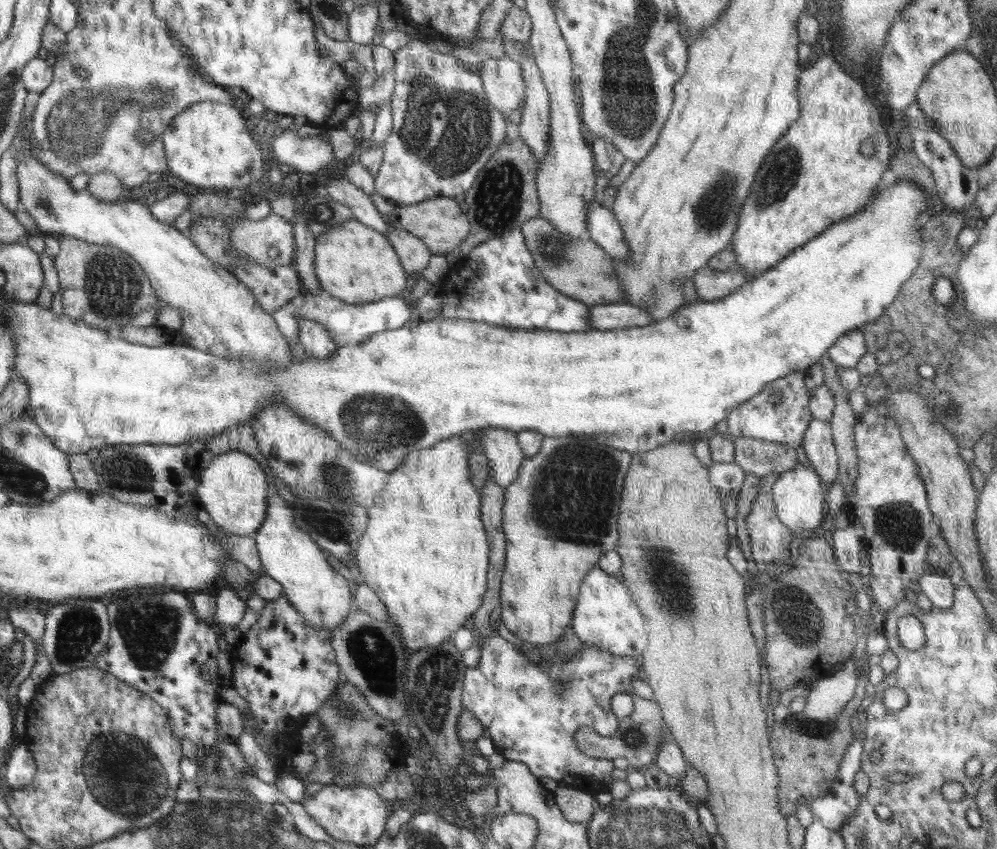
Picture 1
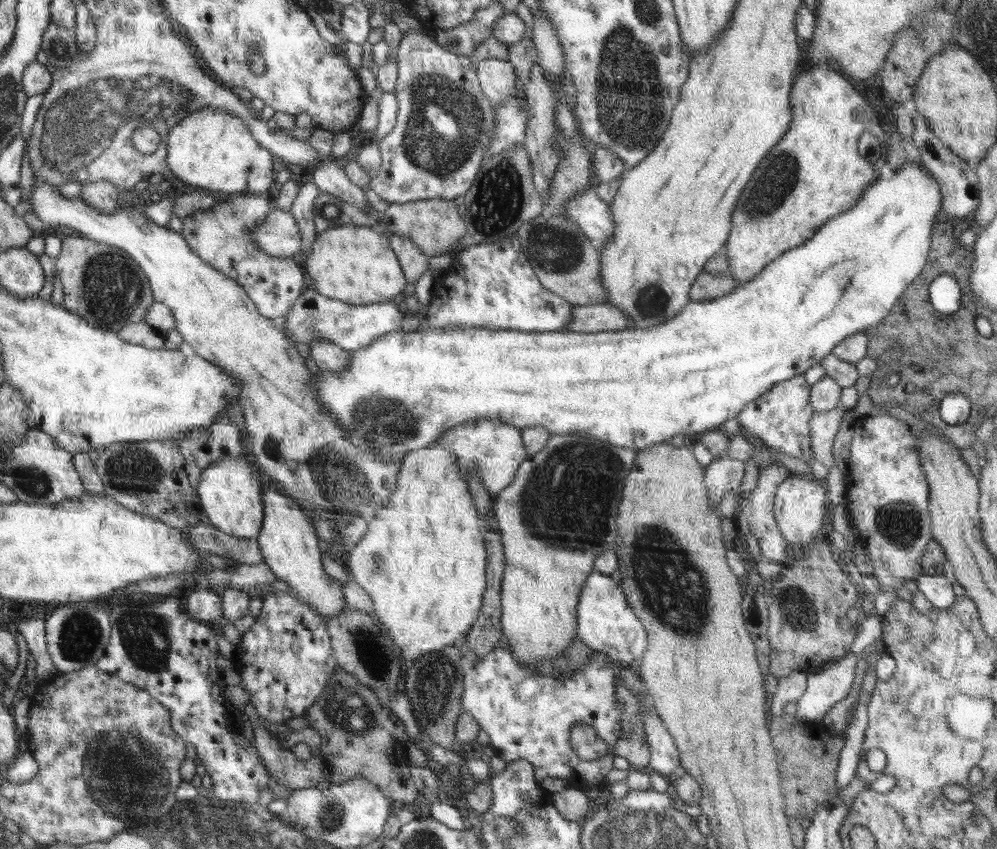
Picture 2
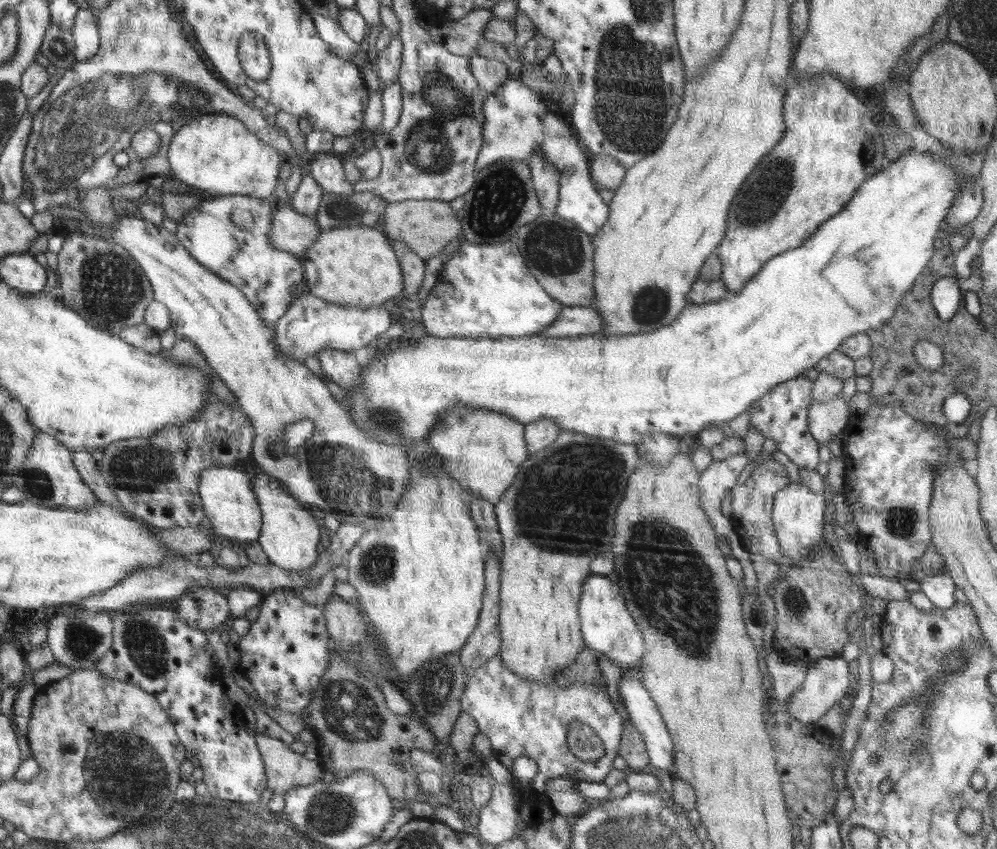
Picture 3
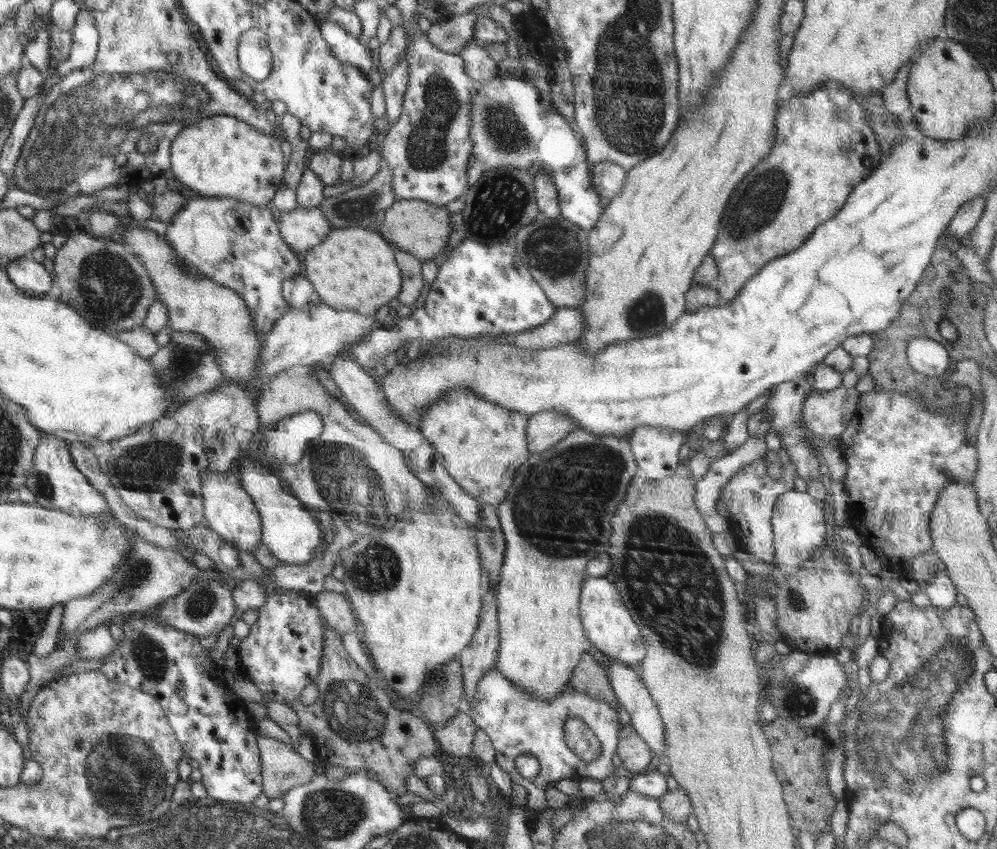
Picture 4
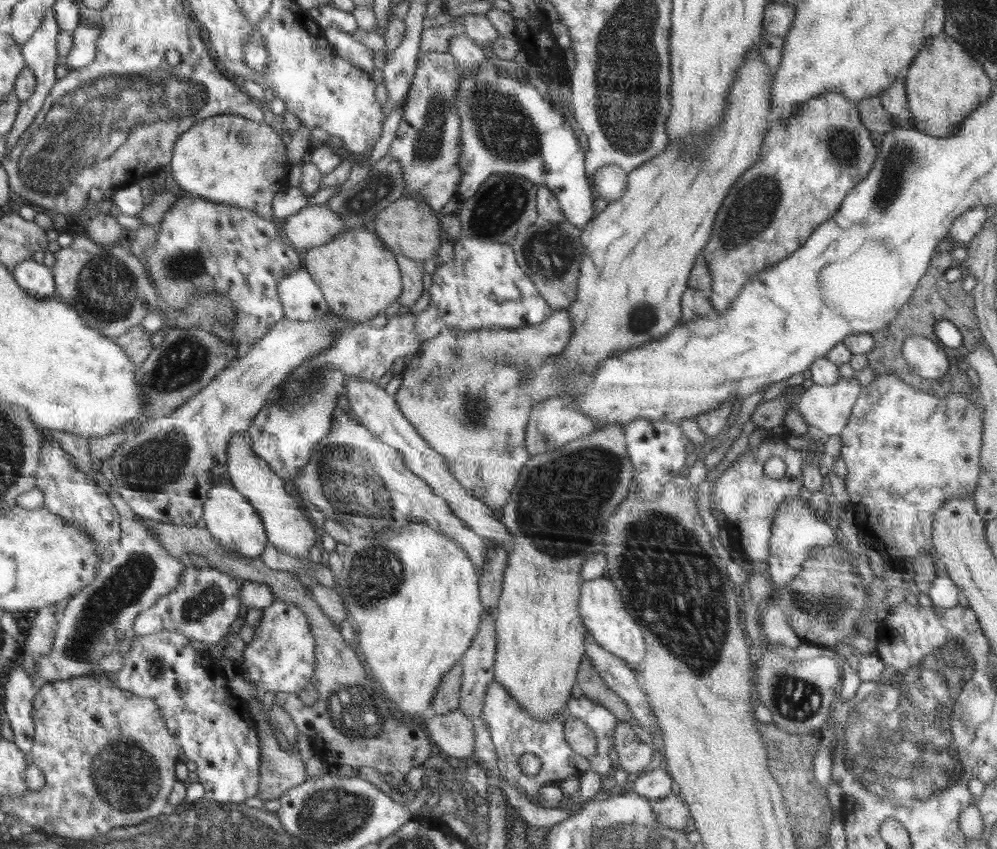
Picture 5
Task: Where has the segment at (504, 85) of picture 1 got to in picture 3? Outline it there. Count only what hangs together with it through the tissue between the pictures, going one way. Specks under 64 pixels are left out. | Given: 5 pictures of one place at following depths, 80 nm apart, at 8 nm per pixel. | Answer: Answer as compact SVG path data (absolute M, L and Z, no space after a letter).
M476 53L468 58L472 64L472 75L486 94L498 92L510 80L509 70L500 60L486 59Z

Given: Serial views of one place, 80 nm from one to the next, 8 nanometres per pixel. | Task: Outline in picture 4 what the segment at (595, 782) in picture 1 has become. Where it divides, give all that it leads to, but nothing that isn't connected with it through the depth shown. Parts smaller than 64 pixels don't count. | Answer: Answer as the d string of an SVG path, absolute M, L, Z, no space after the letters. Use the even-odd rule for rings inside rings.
M496 666L490 671L484 673L479 680L475 696L468 697L468 710L466 710L476 723L477 728L484 730L495 748L495 762L497 765L510 775L511 781L518 786L524 786L528 790L528 810L544 810L547 809L547 801L545 800L545 790L553 786L556 782L562 779L594 778L603 780L609 777L612 773L619 772L611 758L617 753L617 742L622 724L618 721L616 709L612 708L607 702L594 698L584 692L578 692L574 689L572 693L568 690L561 692L556 698L547 700L547 698L537 698L533 696L533 692L523 692L517 685L510 682L508 678L502 676ZM571 718L579 718L583 720L589 727L585 728L583 733L588 743L590 753L594 750L602 748L601 755L595 760L585 762L574 752L569 749L564 739L564 723ZM520 755L534 755L540 763L539 773L535 777L522 776L515 767L515 760Z

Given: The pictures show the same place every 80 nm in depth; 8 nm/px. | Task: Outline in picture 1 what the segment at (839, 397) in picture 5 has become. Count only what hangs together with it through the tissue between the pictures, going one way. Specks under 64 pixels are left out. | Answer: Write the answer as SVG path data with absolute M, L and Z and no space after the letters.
M813 418L804 433L802 447L822 479L824 489L830 488L838 478L838 457L833 443L831 420Z

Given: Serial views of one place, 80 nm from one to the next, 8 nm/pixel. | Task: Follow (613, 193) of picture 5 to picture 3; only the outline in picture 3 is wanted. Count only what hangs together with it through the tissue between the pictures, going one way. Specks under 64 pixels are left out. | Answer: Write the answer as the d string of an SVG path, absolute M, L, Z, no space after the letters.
M597 154L594 158L590 158L589 171L597 190L610 189L616 192L624 179L627 168L611 156Z

